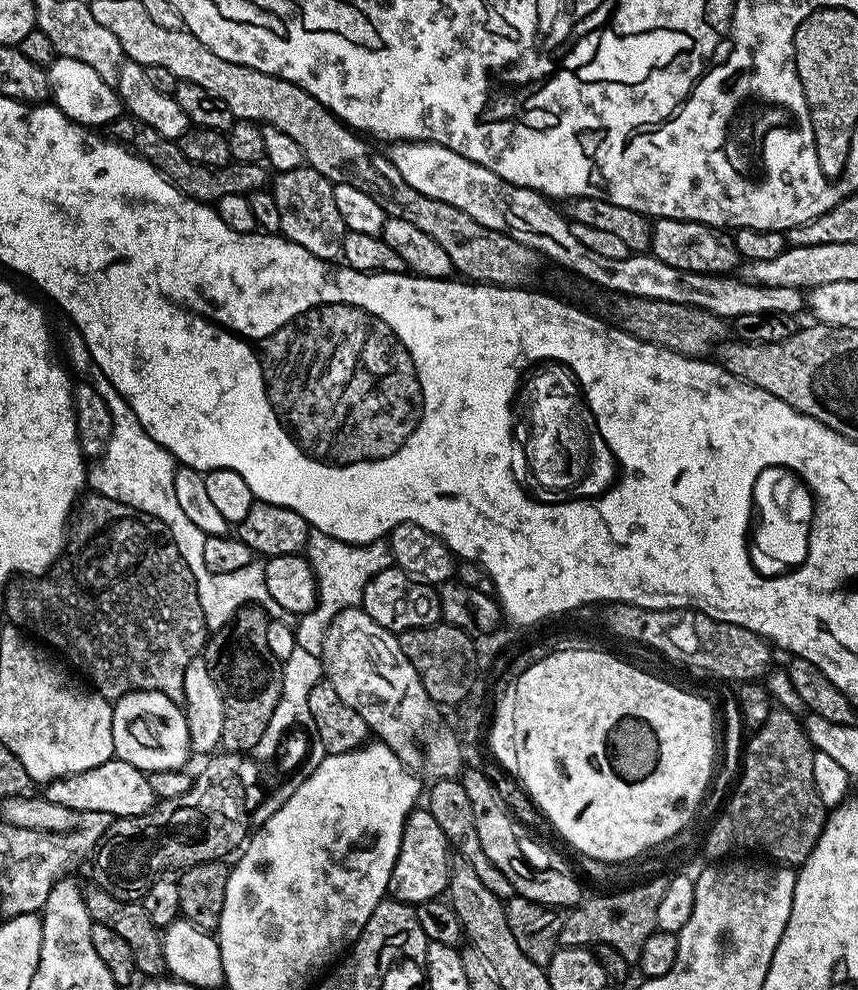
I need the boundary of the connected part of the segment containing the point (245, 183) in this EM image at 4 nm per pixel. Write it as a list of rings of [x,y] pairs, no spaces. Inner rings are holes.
[[[127,114],[120,115],[117,120],[107,125],[106,132],[117,144],[124,145],[125,148],[141,156],[143,160],[148,160],[173,186],[194,200],[214,202],[226,194],[248,196],[251,192],[263,189],[270,180],[269,169],[263,163],[237,164],[232,162],[226,168],[211,168],[190,162],[190,158],[182,154],[177,141],[162,138],[162,134],[154,130],[154,126],[146,126],[140,120],[134,120]]]

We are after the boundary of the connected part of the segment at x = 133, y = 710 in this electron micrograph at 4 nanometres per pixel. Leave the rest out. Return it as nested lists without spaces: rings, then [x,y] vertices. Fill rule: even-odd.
[[[127,692],[112,704],[114,756],[130,762],[139,772],[183,769],[192,752],[188,719],[177,701],[157,692]]]

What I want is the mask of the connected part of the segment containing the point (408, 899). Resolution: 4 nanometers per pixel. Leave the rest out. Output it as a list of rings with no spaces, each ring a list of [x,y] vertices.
[[[417,807],[404,823],[402,842],[392,871],[391,895],[403,904],[413,906],[443,897],[448,890],[449,863],[450,845],[442,834],[442,826],[434,822],[434,814],[430,814],[427,807]]]

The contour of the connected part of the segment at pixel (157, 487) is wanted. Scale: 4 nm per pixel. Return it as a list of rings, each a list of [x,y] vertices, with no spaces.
[[[93,375],[90,382],[98,390],[98,394],[102,394],[110,410],[112,433],[103,456],[99,457],[100,468],[87,469],[87,487],[95,495],[117,500],[134,510],[150,514],[168,527],[168,532],[178,546],[182,562],[191,565],[191,570],[196,572],[197,580],[200,581],[200,599],[205,606],[204,620],[208,623],[209,629],[220,628],[245,604],[260,604],[267,601],[268,591],[263,563],[253,562],[232,573],[214,573],[207,568],[203,558],[205,534],[198,530],[198,526],[194,526],[194,522],[190,522],[190,518],[186,518],[186,514],[182,514],[182,506],[178,506],[178,497],[174,494],[177,461],[172,459],[172,455],[163,446],[154,442],[150,434],[146,434],[142,422],[138,422],[134,410],[130,410],[126,398],[122,398],[122,394],[114,390],[114,386],[105,376]]]

